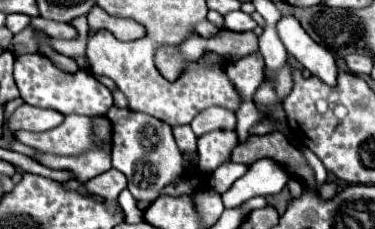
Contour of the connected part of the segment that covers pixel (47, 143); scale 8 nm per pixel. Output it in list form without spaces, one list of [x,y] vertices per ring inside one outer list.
[[[65,116],[61,126],[41,134],[17,132],[17,140],[41,152],[75,156],[93,146],[91,120],[87,116]]]

